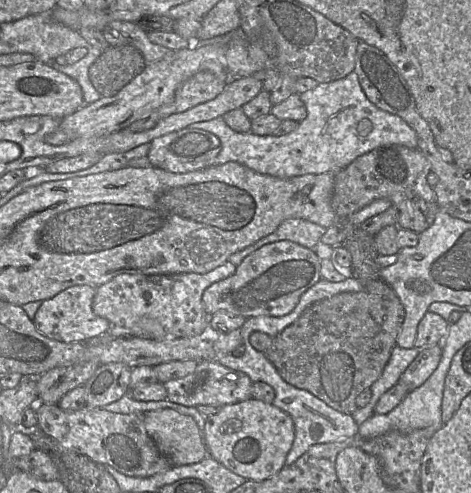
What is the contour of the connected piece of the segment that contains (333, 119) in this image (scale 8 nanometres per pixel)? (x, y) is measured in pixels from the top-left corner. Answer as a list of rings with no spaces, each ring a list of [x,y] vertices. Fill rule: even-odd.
[[[354,71],[342,79],[319,83],[316,88],[300,94],[300,98],[306,106],[307,117],[294,131],[283,136],[239,133],[232,130],[223,117],[192,123],[188,127],[208,131],[219,138],[221,150],[215,158],[216,165],[236,162],[259,174],[278,178],[336,174],[359,156],[374,149],[390,145],[418,146],[415,130],[399,116],[380,110],[370,102]],[[363,119],[373,124],[372,131],[365,137],[357,131],[357,125]]]

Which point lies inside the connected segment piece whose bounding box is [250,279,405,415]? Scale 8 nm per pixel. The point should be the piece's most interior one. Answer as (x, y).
(339, 346)

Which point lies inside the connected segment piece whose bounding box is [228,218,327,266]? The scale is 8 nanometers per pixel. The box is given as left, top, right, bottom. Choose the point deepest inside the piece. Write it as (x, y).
(305, 233)

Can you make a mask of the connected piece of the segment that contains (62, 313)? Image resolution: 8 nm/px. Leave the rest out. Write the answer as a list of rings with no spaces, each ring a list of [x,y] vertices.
[[[75,285],[42,301],[33,319],[35,327],[43,335],[66,343],[85,342],[107,333],[109,322],[93,311],[95,291],[96,288],[90,285]]]

